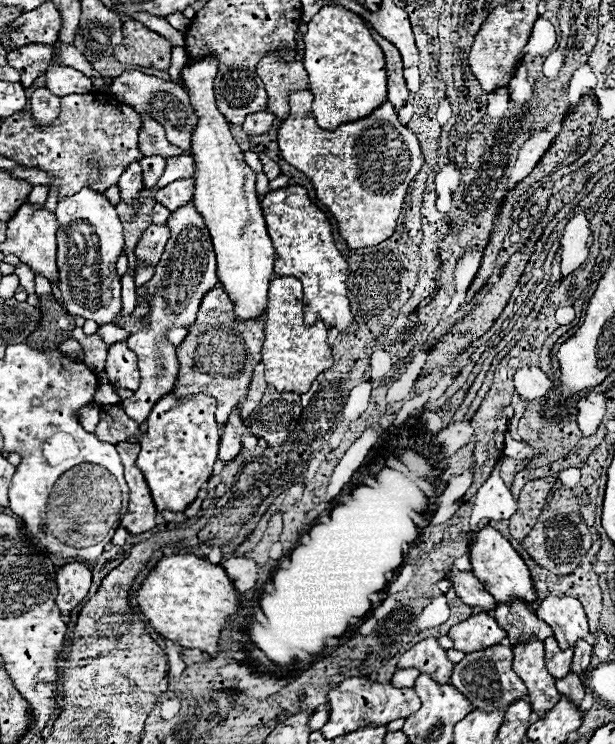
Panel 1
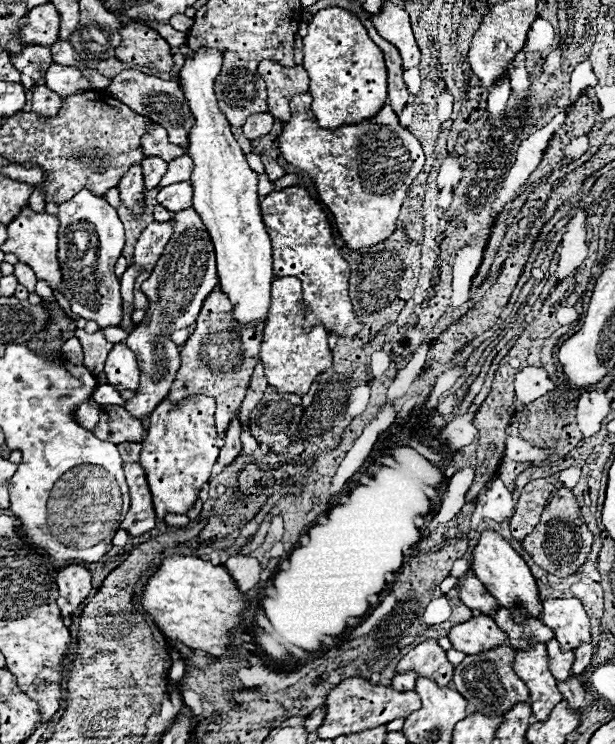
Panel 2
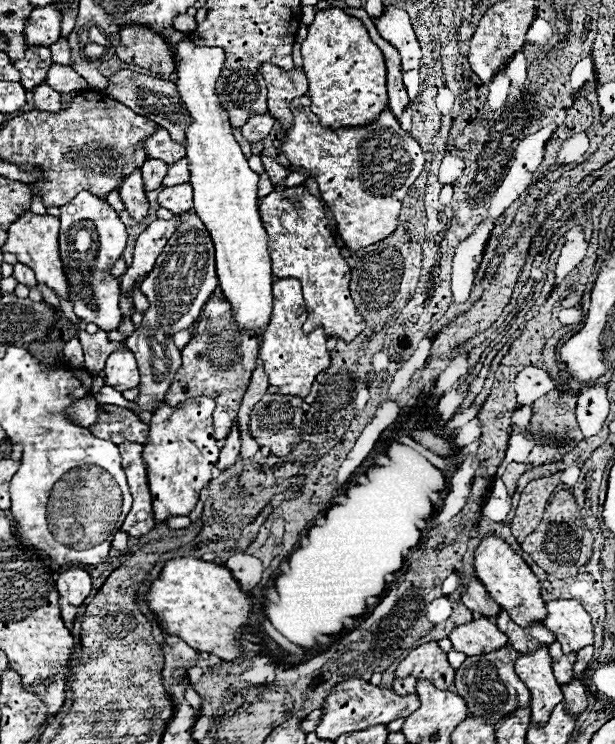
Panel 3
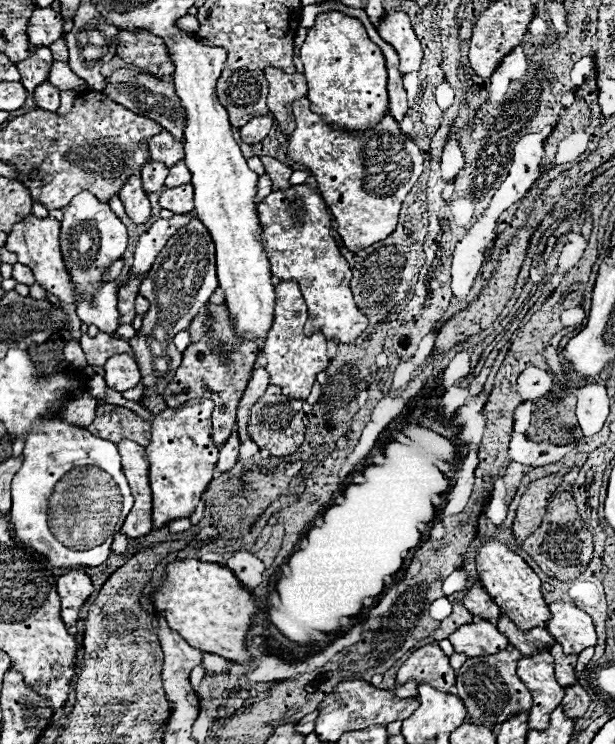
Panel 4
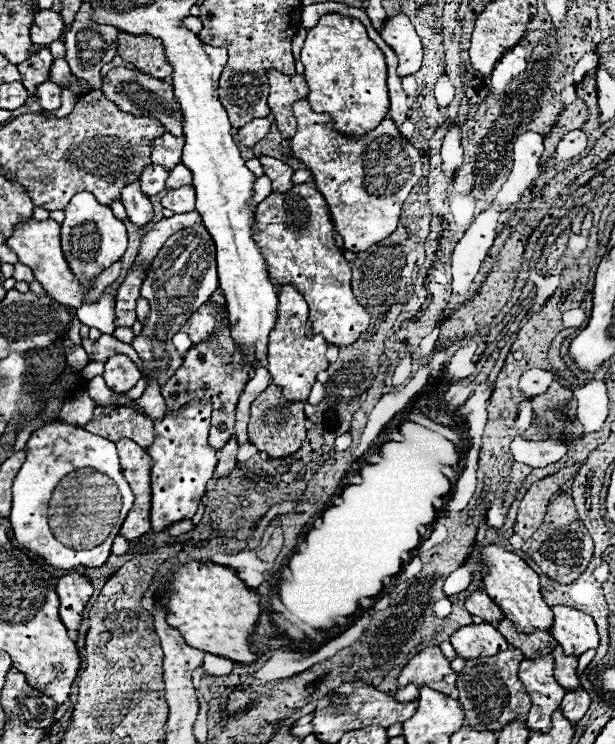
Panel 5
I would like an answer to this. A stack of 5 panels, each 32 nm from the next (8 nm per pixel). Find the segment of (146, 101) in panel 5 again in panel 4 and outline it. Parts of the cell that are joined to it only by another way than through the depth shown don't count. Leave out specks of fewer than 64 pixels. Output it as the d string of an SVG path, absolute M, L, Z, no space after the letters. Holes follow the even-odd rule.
M118 68L114 70L108 78L106 78L106 88L104 94L114 100L116 104L124 106L126 110L138 114L138 116L146 116L156 120L158 124L162 124L164 130L168 130L174 138L182 138L184 136L184 108L180 106L180 100L174 92L174 86L170 82L164 82L160 78L154 78L150 74L140 74L134 70L126 70L126 68Z

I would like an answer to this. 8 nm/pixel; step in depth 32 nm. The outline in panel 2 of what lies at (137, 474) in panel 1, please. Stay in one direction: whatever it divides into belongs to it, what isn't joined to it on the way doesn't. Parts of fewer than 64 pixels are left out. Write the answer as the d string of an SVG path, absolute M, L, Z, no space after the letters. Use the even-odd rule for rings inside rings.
M122 442L118 444L118 450L124 460L124 472L130 486L132 506L120 524L122 530L126 530L130 536L140 536L150 532L156 526L156 514L152 508L152 494L146 482L144 468L140 466L140 450L142 444L136 442Z

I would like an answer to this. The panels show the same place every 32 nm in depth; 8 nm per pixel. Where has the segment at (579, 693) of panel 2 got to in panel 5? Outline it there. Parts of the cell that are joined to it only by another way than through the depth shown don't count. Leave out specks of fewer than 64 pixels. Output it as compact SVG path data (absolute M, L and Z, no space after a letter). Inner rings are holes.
M572 690L572 692L566 692L562 704L560 704L560 712L572 722L572 724L578 724L582 720L582 716L586 714L590 706L590 696L588 692L584 690Z

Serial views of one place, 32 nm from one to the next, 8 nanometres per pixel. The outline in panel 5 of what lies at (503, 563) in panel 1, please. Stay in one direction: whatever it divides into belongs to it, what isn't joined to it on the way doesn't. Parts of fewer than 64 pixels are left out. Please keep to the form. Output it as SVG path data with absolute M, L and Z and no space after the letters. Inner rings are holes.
M490 544L490 546L482 548L480 566L486 568L486 572L482 572L484 590L498 604L502 614L516 626L518 632L524 632L524 634L530 634L530 632L536 632L536 630L550 632L550 626L552 626L552 620L554 620L552 608L544 602L544 598L540 594L538 574L520 556L506 552L498 544Z

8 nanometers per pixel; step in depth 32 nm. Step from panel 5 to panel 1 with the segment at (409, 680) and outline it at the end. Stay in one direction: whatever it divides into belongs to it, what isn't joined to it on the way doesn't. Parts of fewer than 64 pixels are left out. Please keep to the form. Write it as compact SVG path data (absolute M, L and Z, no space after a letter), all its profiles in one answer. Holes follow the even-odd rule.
M426 638L410 648L398 662L398 668L416 668L420 674L432 676L438 684L448 684L454 664L436 638Z

